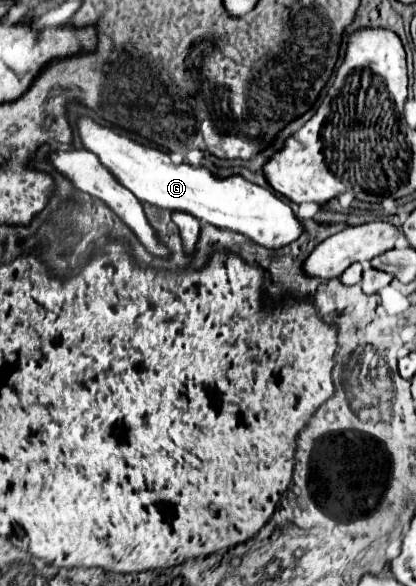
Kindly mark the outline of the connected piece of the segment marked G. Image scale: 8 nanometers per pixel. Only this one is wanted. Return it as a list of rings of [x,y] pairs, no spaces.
[[[89,117],[79,119],[79,135],[85,149],[95,153],[99,161],[117,177],[117,181],[125,185],[141,203],[169,211],[191,213],[199,221],[237,231],[271,251],[293,243],[303,231],[301,221],[295,219],[291,207],[285,201],[277,199],[269,189],[245,181],[241,175],[219,179],[203,167],[173,163],[169,159],[169,153],[141,145],[127,135],[97,125]]]

